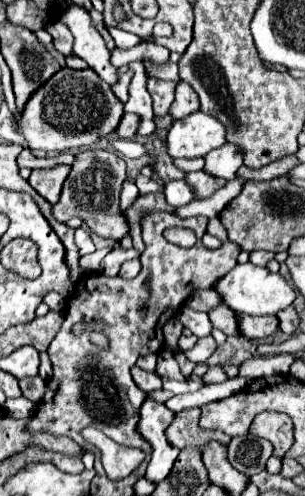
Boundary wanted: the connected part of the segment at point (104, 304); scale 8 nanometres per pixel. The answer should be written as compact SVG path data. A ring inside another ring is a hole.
M148 212L142 224L150 224L150 230L142 228L142 240L146 250L140 256L142 270L136 278L108 278L102 274L86 276L76 284L74 296L68 300L66 320L52 340L48 348L48 356L54 366L54 376L48 380L46 394L38 404L38 412L34 420L28 424L30 430L48 430L52 434L66 434L68 438L82 444L82 430L86 426L98 428L108 438L124 446L138 446L146 452L146 460L130 474L126 480L142 478L146 472L148 458L152 454L152 446L136 432L136 424L140 420L140 406L146 400L144 392L120 392L120 390L140 390L132 382L130 368L136 364L138 356L160 352L164 344L162 326L174 318L180 310L180 304L198 288L212 288L216 280L224 278L230 268L236 266L236 256L240 248L232 242L224 242L218 250L208 250L200 242L206 232L208 218L180 218L170 212ZM168 226L190 228L198 242L192 248L180 248L170 244L162 232ZM92 322L102 322L94 326ZM76 324L86 324L82 334L74 334L72 328ZM106 326L106 328L104 328ZM102 330L110 338L110 350L100 350L92 346L90 332ZM74 390L90 390L90 392L74 392Z

